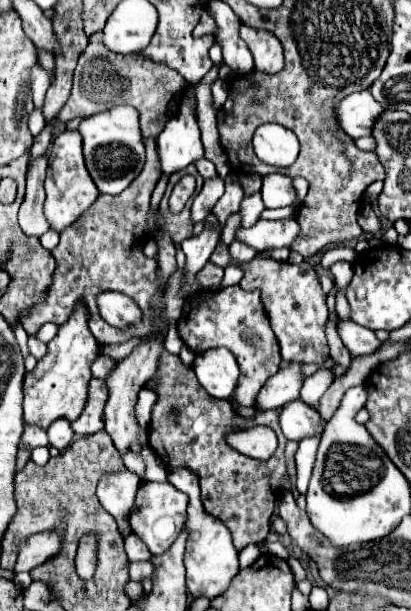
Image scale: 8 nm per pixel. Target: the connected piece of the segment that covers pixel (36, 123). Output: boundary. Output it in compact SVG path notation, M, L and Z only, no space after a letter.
M33 108L33 112L27 118L27 126L29 126L29 130L31 130L33 136L37 136L45 128L45 118L43 118L41 108Z

